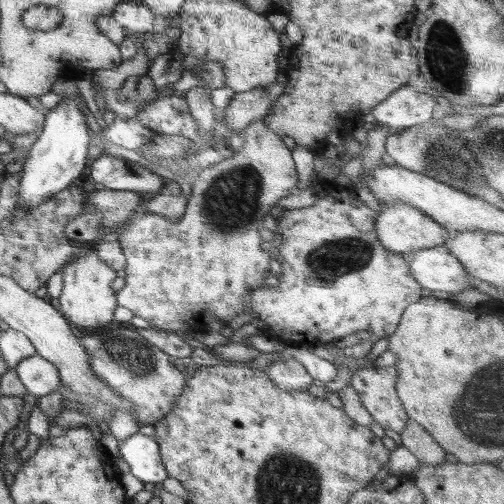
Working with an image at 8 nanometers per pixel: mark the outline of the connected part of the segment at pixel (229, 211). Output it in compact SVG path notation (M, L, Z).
M264 121L251 122L244 132L246 137L240 151L193 177L192 195L178 223L172 224L161 214L141 210L118 230L118 242L127 263L122 273L125 285L116 294L117 306L128 308L158 329L205 332L209 330L206 321L219 318L227 324L234 316L242 314L249 307L250 294L266 285L264 278L269 272L270 254L260 247L263 243L259 235L262 218L281 198L295 191L297 168L282 138Z

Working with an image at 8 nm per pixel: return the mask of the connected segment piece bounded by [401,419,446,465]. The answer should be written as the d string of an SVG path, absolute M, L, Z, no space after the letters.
M407 419L406 427L401 433L401 444L414 454L421 464L440 465L440 463L446 462L446 452L414 420Z

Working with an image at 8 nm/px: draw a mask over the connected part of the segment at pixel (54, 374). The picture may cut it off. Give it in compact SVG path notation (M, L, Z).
M38 354L21 360L13 369L27 392L36 397L47 395L59 387L58 369Z

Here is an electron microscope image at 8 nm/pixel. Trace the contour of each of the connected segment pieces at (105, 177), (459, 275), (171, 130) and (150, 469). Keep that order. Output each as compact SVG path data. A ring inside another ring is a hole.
M100 155L92 164L92 180L104 184L106 189L127 190L133 193L153 193L162 189L162 177L147 165L122 159L114 155Z
M444 245L408 252L412 276L428 290L456 294L473 286L467 270Z
M172 95L156 101L145 102L137 114L138 121L146 128L162 135L180 135L195 142L202 142L195 118L189 111L187 100Z
M134 434L119 442L119 450L119 456L130 465L130 473L143 483L156 484L169 477L153 436Z

